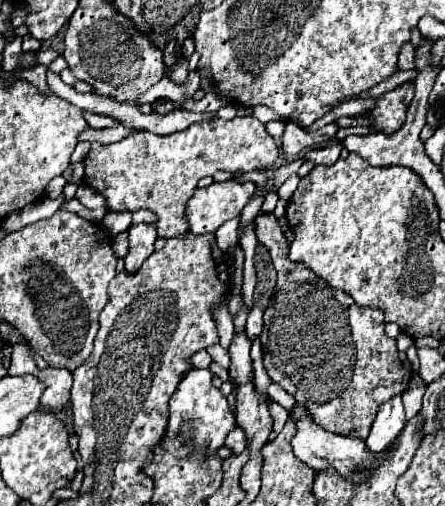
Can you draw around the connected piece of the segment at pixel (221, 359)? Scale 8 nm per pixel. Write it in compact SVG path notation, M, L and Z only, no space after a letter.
M220 344L208 348L208 352L210 352L212 360L214 360L218 366L222 366L222 368L228 368L228 366L230 366L230 356L228 356L228 352L226 352Z

